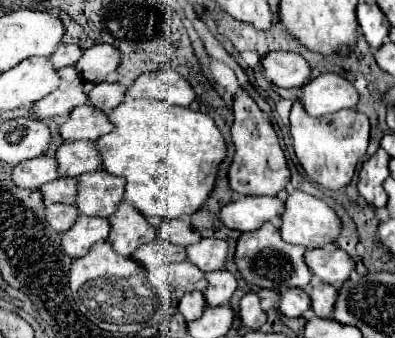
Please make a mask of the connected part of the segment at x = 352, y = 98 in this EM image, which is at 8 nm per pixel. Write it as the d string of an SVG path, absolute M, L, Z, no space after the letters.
M322 74L302 88L300 102L312 116L332 114L342 108L354 108L360 100L358 90L338 74Z

